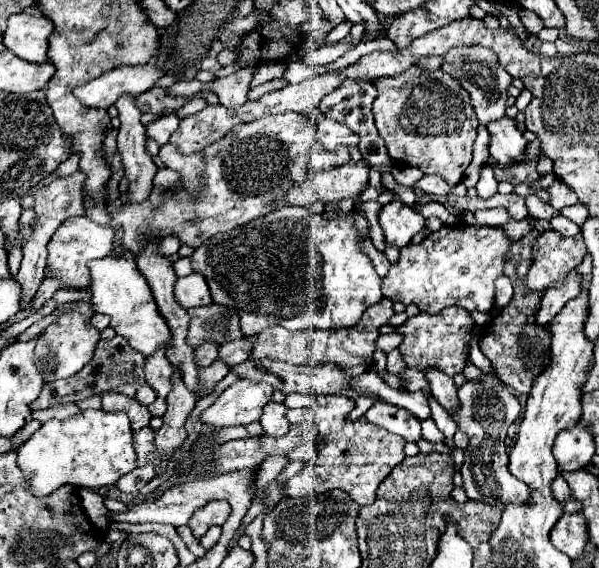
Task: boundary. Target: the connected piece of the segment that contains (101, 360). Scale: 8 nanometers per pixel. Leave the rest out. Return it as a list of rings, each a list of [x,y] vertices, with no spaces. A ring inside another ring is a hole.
[[[115,336],[113,340],[99,340],[91,362],[85,364],[85,368],[71,378],[65,378],[65,380],[53,382],[53,384],[45,384],[39,398],[31,404],[31,410],[43,410],[43,408],[49,408],[55,404],[77,402],[77,400],[83,400],[87,396],[101,394],[105,390],[115,390],[115,392],[133,396],[139,404],[149,406],[157,398],[157,394],[145,382],[144,365],[145,358],[137,350],[133,350],[125,338]]]

